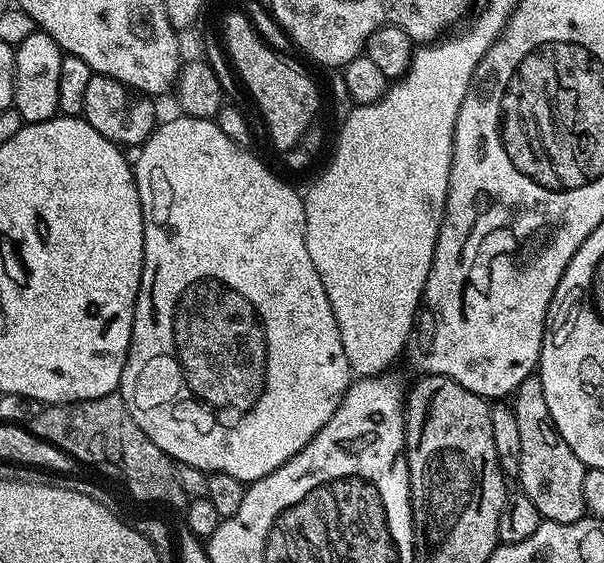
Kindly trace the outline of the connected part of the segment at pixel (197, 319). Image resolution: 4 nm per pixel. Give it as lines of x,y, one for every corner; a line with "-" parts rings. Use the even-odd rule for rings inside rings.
178,114
175,120
166,120
163,124
161,121
155,127
154,132
146,140
145,144
141,145
139,152
142,153
139,154
138,161
136,159
133,161
134,181
138,187
138,197
142,203
144,250
142,251
142,281
138,287
138,301
134,307
134,325
132,326
132,334
130,335
130,349
126,355
124,370
122,371
120,395
124,398
124,402
128,406
132,418
136,418
136,426
140,426
140,430
144,430
144,434
148,434
148,438
152,438
152,442
156,442
156,446
160,446
160,450
164,450
164,454
168,454
171,460
178,464
196,466
200,471
207,474
219,472
220,474
228,474
232,478
243,482
253,482
264,478
268,474
272,474
272,470
284,466
284,462
288,462
299,450
304,446
308,446
308,442
312,442
314,435
329,422
332,414
340,406
344,394
350,389
352,373
350,363
348,362
348,354
344,354
344,342
340,342
340,330
338,329
338,323
334,317
332,306
328,302
328,294
324,290
324,282
320,282
320,274
316,274
316,266
312,266
312,260
305,245
306,218
303,197
292,185
285,184
276,173
269,172
252,153
245,152
242,147
243,145
235,140
223,125
221,128
218,122

